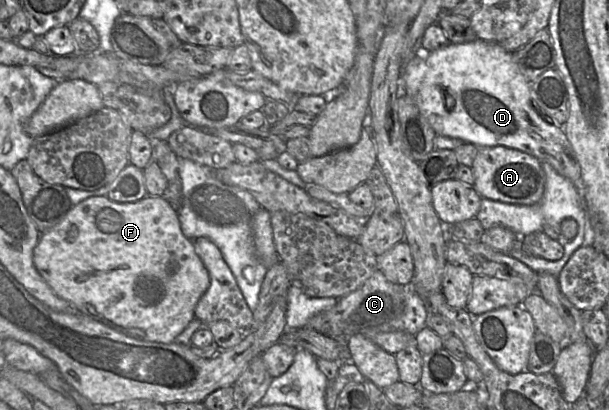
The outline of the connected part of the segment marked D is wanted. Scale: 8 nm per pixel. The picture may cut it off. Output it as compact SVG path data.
M480 39L461 44L450 43L431 51L426 59L416 56L403 67L401 85L406 94L416 101L437 135L459 138L478 147L505 146L549 163L560 175L572 182L581 206L586 211L586 187L576 154L565 135L564 125L552 123L532 107L531 83L520 72L513 53L508 52L500 43Z

